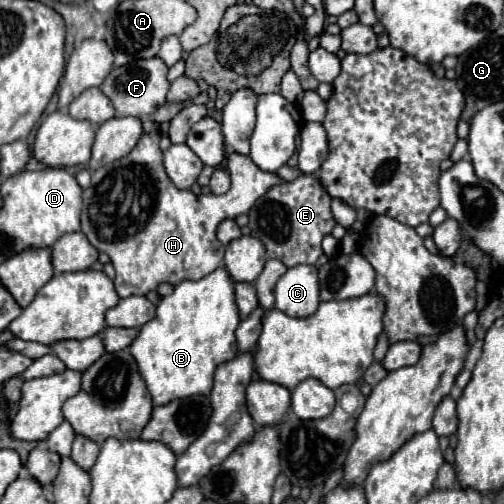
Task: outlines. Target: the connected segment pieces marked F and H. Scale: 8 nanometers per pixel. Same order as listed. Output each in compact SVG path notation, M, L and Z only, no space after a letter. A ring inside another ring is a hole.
M160 57L140 59L140 61L132 61L128 65L122 65L122 67L114 67L110 71L110 75L104 79L100 89L116 107L118 117L132 115L132 117L142 119L142 117L152 115L166 101L166 93L170 87L166 75L168 75L168 67L164 65L164 61Z
M148 123L150 125L150 129L142 135L142 139L138 141L138 145L126 155L126 157L122 157L122 159L118 159L118 161L114 161L114 163L108 163L108 165L104 165L104 167L100 167L100 169L96 169L94 173L92 173L92 185L88 187L88 189L84 189L84 207L82 207L82 231L84 231L84 235L90 239L90 243L98 249L98 251L106 251L108 255L110 255L110 261L112 261L112 265L114 265L114 269L116 269L116 279L114 279L114 285L116 285L116 293L120 295L120 297L128 297L128 295L146 295L148 291L154 291L156 287L158 287L158 283L180 283L182 279L200 279L200 277L204 277L204 275L208 275L208 273L212 273L214 269L218 269L220 265L222 265L222 259L224 259L224 245L216 239L216 227L218 227L218 223L222 221L222 219L236 219L238 215L242 215L242 213L248 213L250 211L250 207L270 189L270 187L274 187L274 185L280 185L280 183L284 183L284 179L280 179L278 177L278 173L268 173L268 171L262 171L248 155L240 155L240 153L234 153L234 151L228 151L228 172L231 178L231 186L230 191L228 193L224 193L224 195L194 195L192 191L180 191L180 189L176 189L174 185L172 185L172 181L168 181L168 175L164 173L164 165L162 165L162 151L160 151L160 147L158 147L158 143L160 143L160 131L158 129L152 129L152 125L154 123Z

